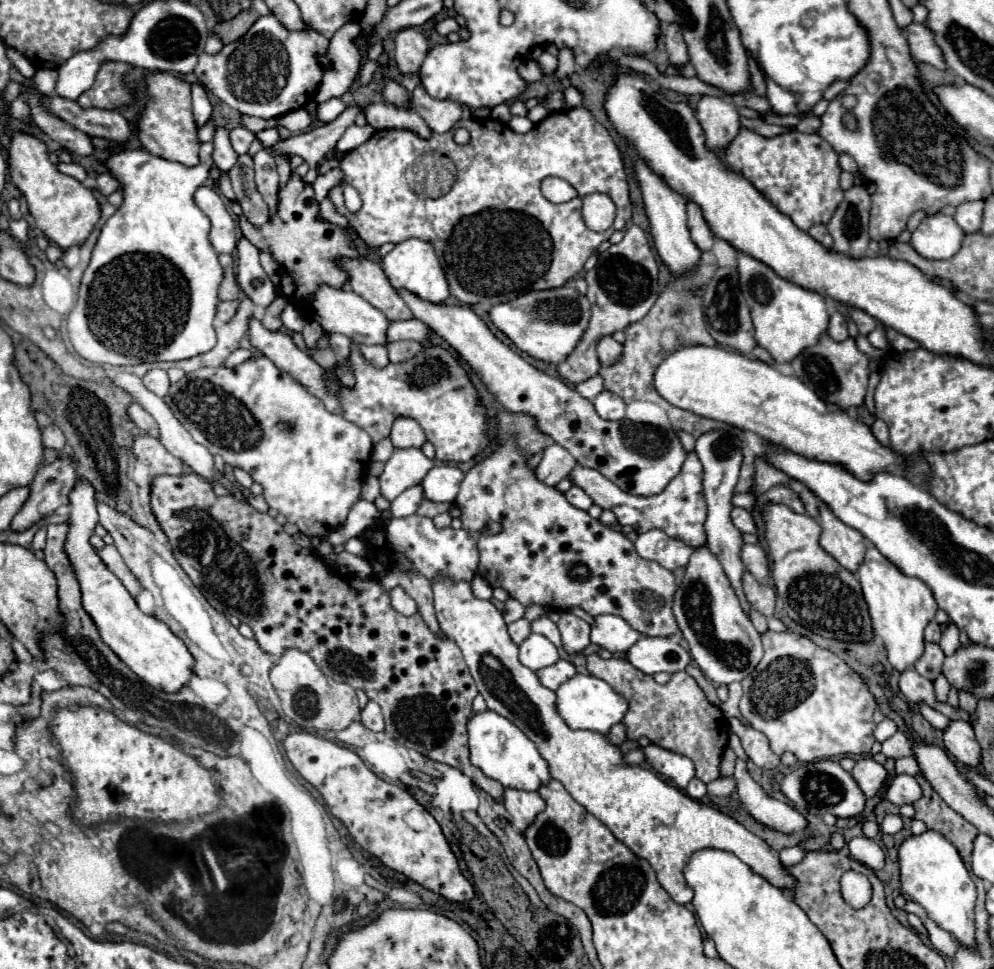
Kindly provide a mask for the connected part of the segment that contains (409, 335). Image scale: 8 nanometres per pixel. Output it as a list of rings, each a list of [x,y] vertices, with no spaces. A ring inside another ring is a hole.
[[[416,318],[410,320],[394,320],[388,326],[386,332],[386,340],[394,342],[394,340],[418,340],[418,342],[426,342],[428,338],[428,326]]]

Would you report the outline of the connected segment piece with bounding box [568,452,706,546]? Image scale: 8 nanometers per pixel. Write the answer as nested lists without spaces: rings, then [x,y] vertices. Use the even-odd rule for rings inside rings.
[[[694,452],[688,454],[680,474],[676,478],[672,478],[670,484],[660,494],[648,496],[648,498],[632,496],[632,494],[620,490],[608,478],[604,478],[598,470],[592,470],[592,468],[586,468],[586,466],[580,466],[580,464],[576,464],[576,468],[568,474],[568,478],[572,480],[572,484],[582,488],[592,498],[594,504],[598,504],[600,508],[612,510],[622,526],[626,526],[626,524],[636,526],[638,532],[660,528],[668,536],[680,538],[690,546],[706,544],[706,534],[704,534],[706,500],[704,500],[704,492],[702,492],[702,464],[700,464],[700,460]]]

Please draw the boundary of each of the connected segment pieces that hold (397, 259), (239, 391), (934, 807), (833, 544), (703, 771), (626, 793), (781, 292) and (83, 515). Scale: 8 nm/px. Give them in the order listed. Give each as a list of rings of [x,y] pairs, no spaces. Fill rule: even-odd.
[[[408,238],[408,240],[396,244],[392,248],[392,252],[388,252],[382,258],[382,270],[384,270],[386,278],[388,278],[388,282],[392,284],[392,288],[396,288],[396,290],[404,288],[404,290],[416,294],[418,298],[422,298],[426,302],[442,304],[450,296],[446,276],[442,272],[442,266],[440,266],[440,262],[436,258],[436,252],[434,252],[432,244],[424,242],[420,238]]]
[[[266,356],[250,358],[234,368],[198,368],[172,384],[164,402],[198,444],[206,446],[212,454],[220,454],[226,464],[246,470],[264,488],[268,506],[310,538],[326,538],[332,530],[342,528],[348,512],[362,498],[360,488],[372,456],[370,436],[342,416],[330,414],[320,398],[278,370]]]
[[[916,774],[914,776],[922,788],[922,798],[916,800],[914,810],[914,820],[922,820],[928,830],[940,832],[942,836],[948,836],[948,840],[952,840],[952,844],[956,844],[956,850],[960,852],[962,860],[970,862],[970,854],[972,854],[972,842],[978,836],[978,830],[966,822],[958,812],[954,812],[952,808],[948,808],[948,804],[934,792],[934,788],[928,784],[928,780],[924,778],[924,774]]]
[[[824,502],[820,504],[820,526],[822,526],[820,546],[832,558],[836,558],[840,566],[844,566],[850,572],[856,572],[864,560],[864,552],[868,550],[866,538],[858,530],[838,520]]]
[[[590,654],[586,658],[586,668],[592,676],[608,682],[620,696],[628,700],[628,712],[622,720],[626,726],[626,736],[630,740],[648,738],[652,744],[666,748],[670,752],[688,756],[696,766],[696,778],[704,784],[720,778],[720,762],[728,744],[728,724],[720,708],[708,702],[702,688],[686,672],[672,674],[670,682],[656,684],[652,676],[640,672],[624,658],[600,658]]]
[[[446,580],[432,582],[436,618],[444,634],[458,644],[470,674],[484,696],[488,710],[504,716],[538,746],[550,766],[554,780],[570,792],[570,796],[594,814],[620,842],[636,856],[646,858],[656,870],[658,882],[678,904],[688,904],[694,892],[684,880],[684,864],[690,856],[704,848],[726,850],[742,858],[750,870],[780,890],[796,888],[796,880],[788,876],[786,866],[774,848],[762,838],[748,832],[730,816],[688,798],[678,788],[660,780],[654,772],[640,766],[624,766],[622,754],[604,734],[588,730],[570,730],[556,712],[556,694],[540,684],[536,674],[518,662],[518,646],[506,632],[502,614],[490,600],[478,600],[470,592],[468,582],[450,584]]]
[[[738,254],[738,274],[740,274],[740,290],[744,292],[744,298],[752,312],[756,342],[770,352],[776,364],[792,362],[804,348],[818,344],[820,336],[826,334],[828,312],[822,294],[804,290],[780,278],[770,266],[746,254]]]
[[[78,482],[70,492],[70,526],[64,542],[64,552],[80,584],[82,606],[94,620],[100,638],[136,676],[140,676],[146,684],[158,690],[176,692],[190,680],[194,658],[184,646],[184,642],[176,638],[162,620],[148,616],[138,608],[138,604],[124,588],[124,584],[120,584],[120,580],[100,560],[98,552],[90,544],[90,536],[96,524],[98,524],[98,512],[96,512],[94,488],[88,482]]]

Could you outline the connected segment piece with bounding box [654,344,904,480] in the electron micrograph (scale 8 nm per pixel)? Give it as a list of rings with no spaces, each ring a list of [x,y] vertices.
[[[696,344],[666,354],[654,372],[654,386],[662,398],[678,408],[750,430],[796,454],[824,462],[840,462],[860,480],[870,480],[872,474],[886,470],[888,464],[904,464],[900,454],[880,446],[866,424],[852,420],[838,406],[820,400],[798,378],[778,372],[772,364],[720,346]]]

